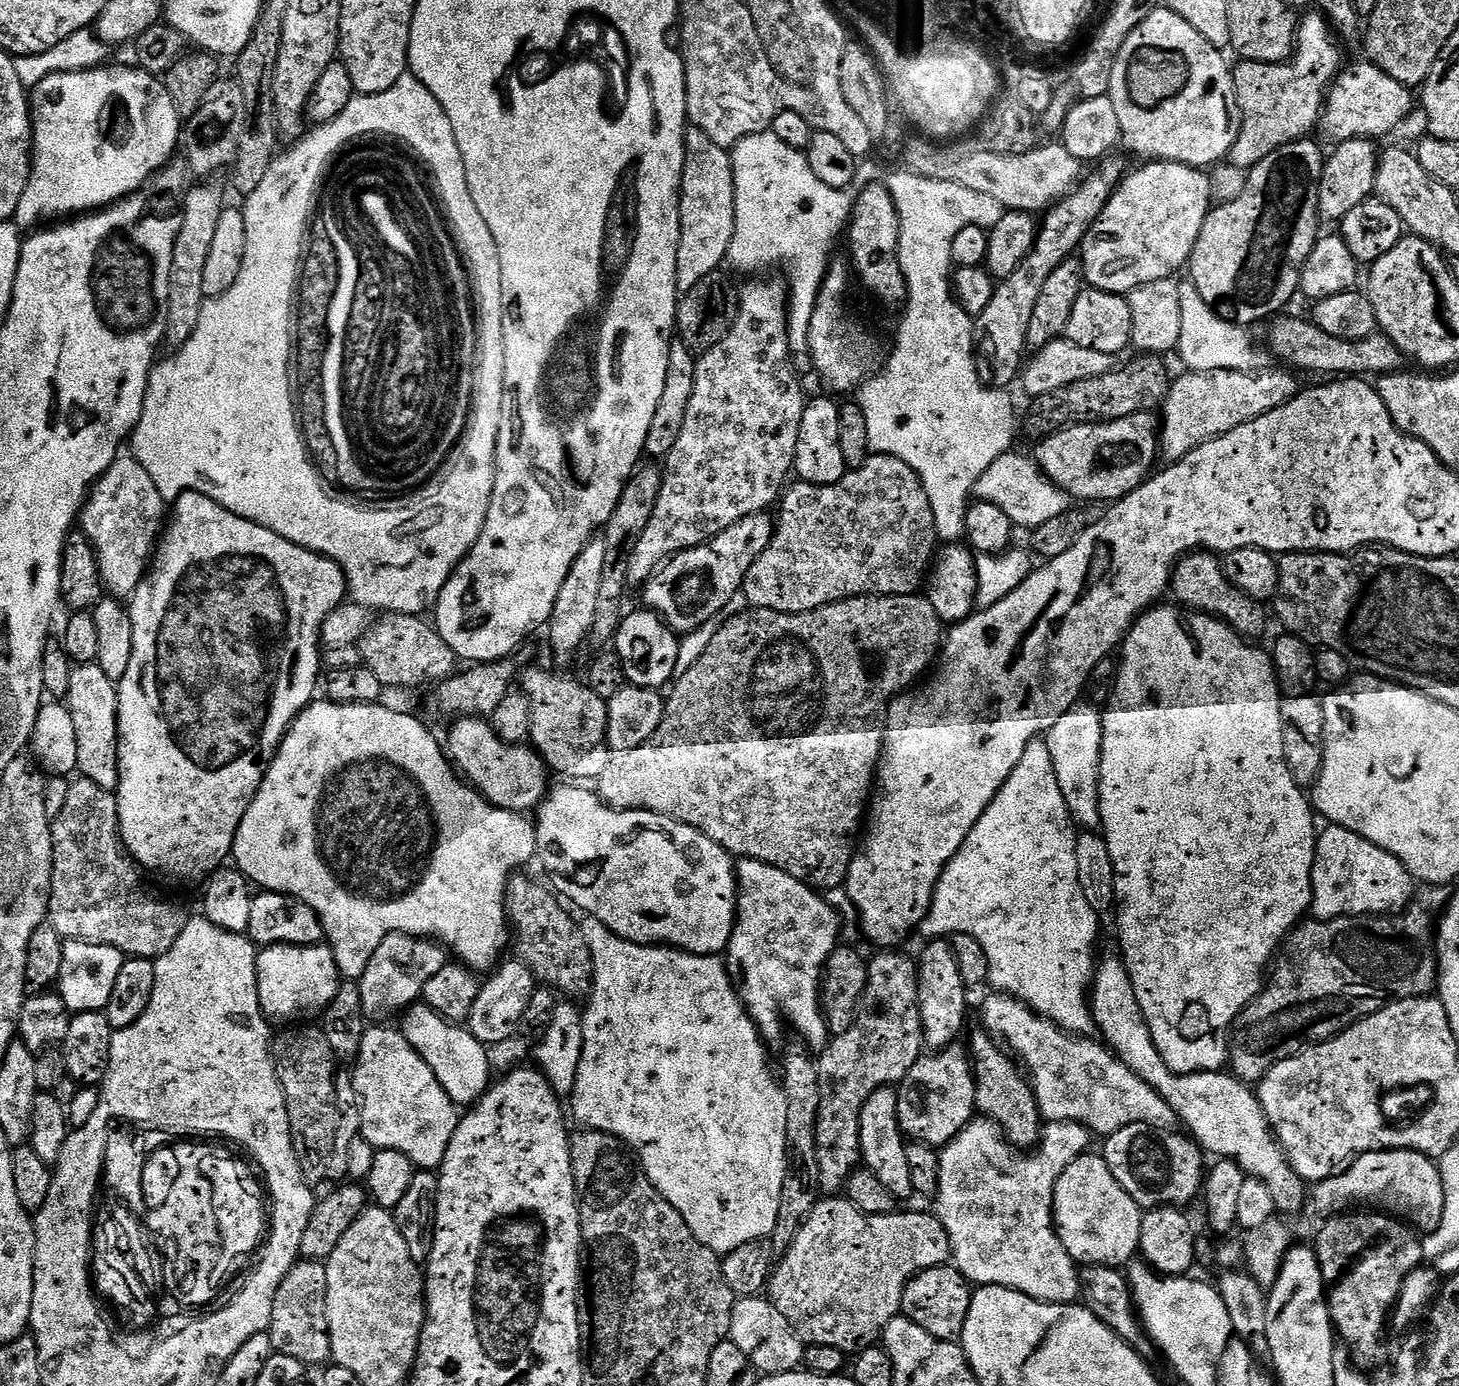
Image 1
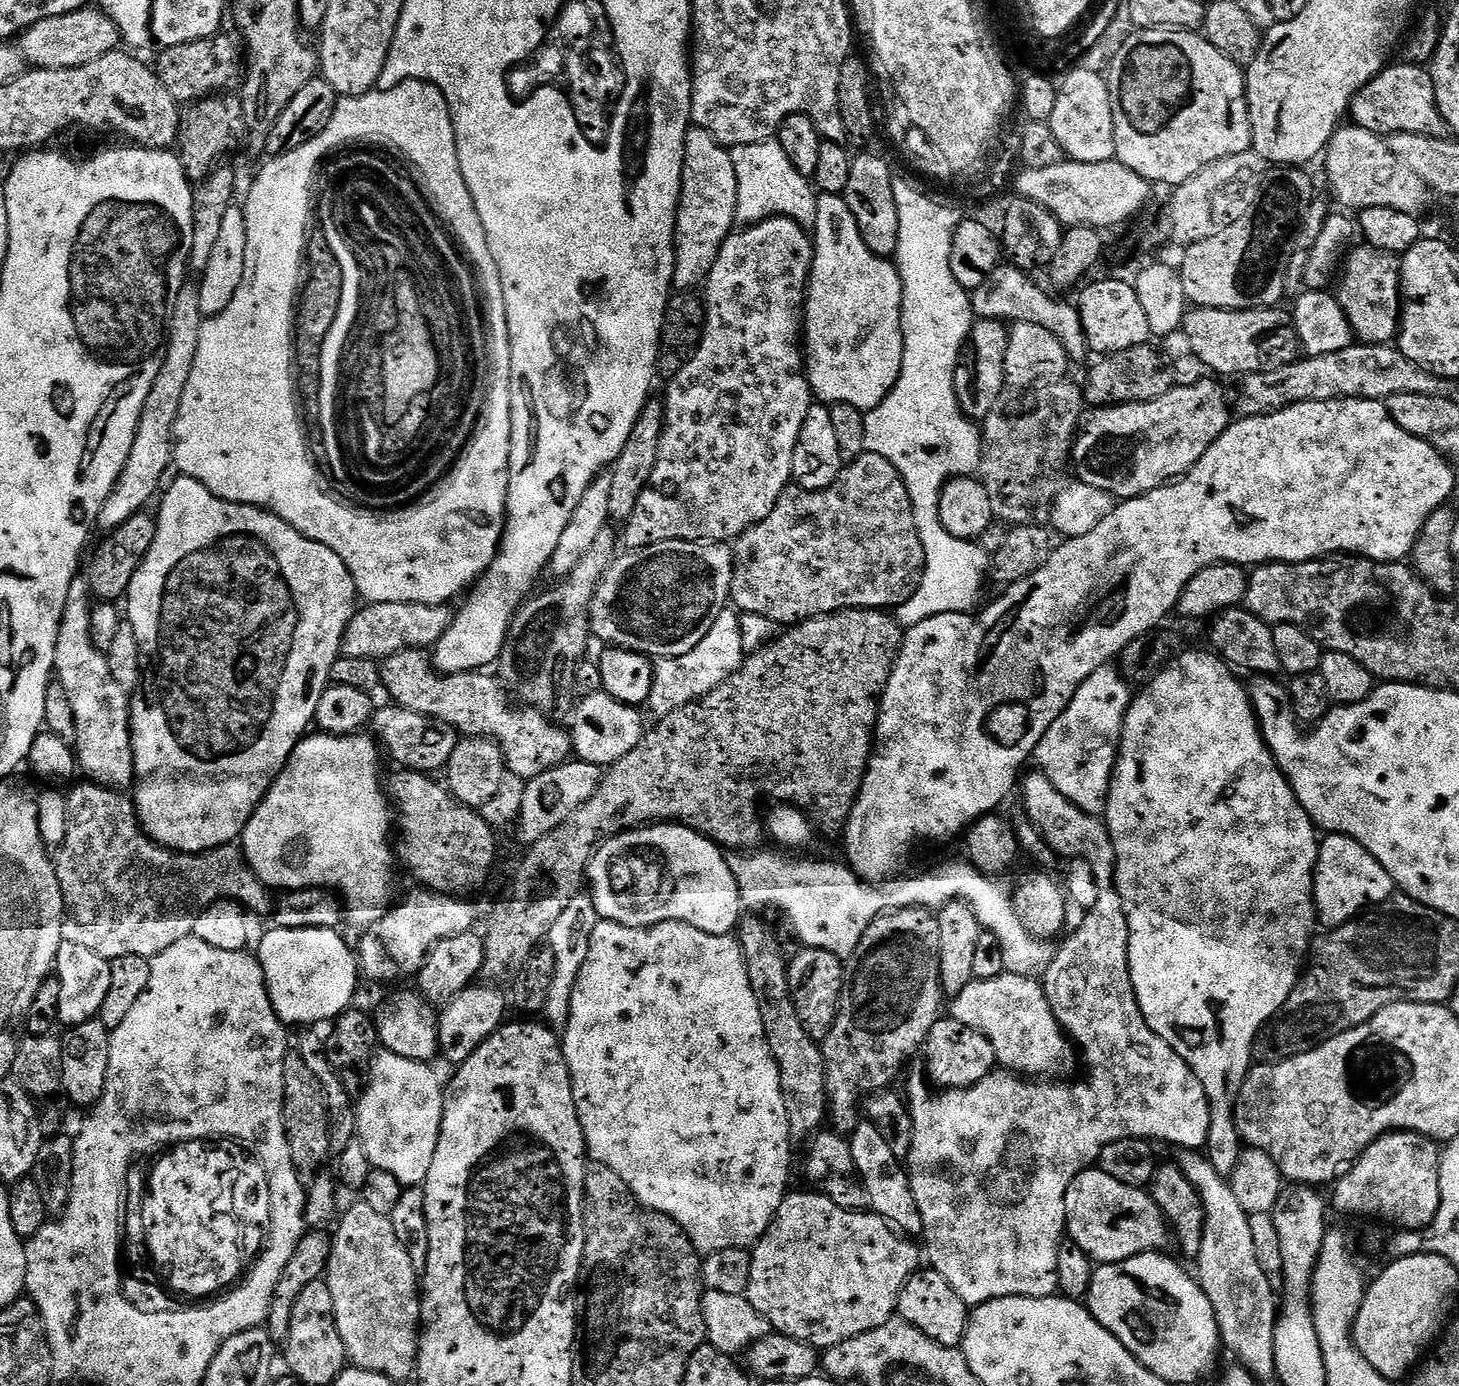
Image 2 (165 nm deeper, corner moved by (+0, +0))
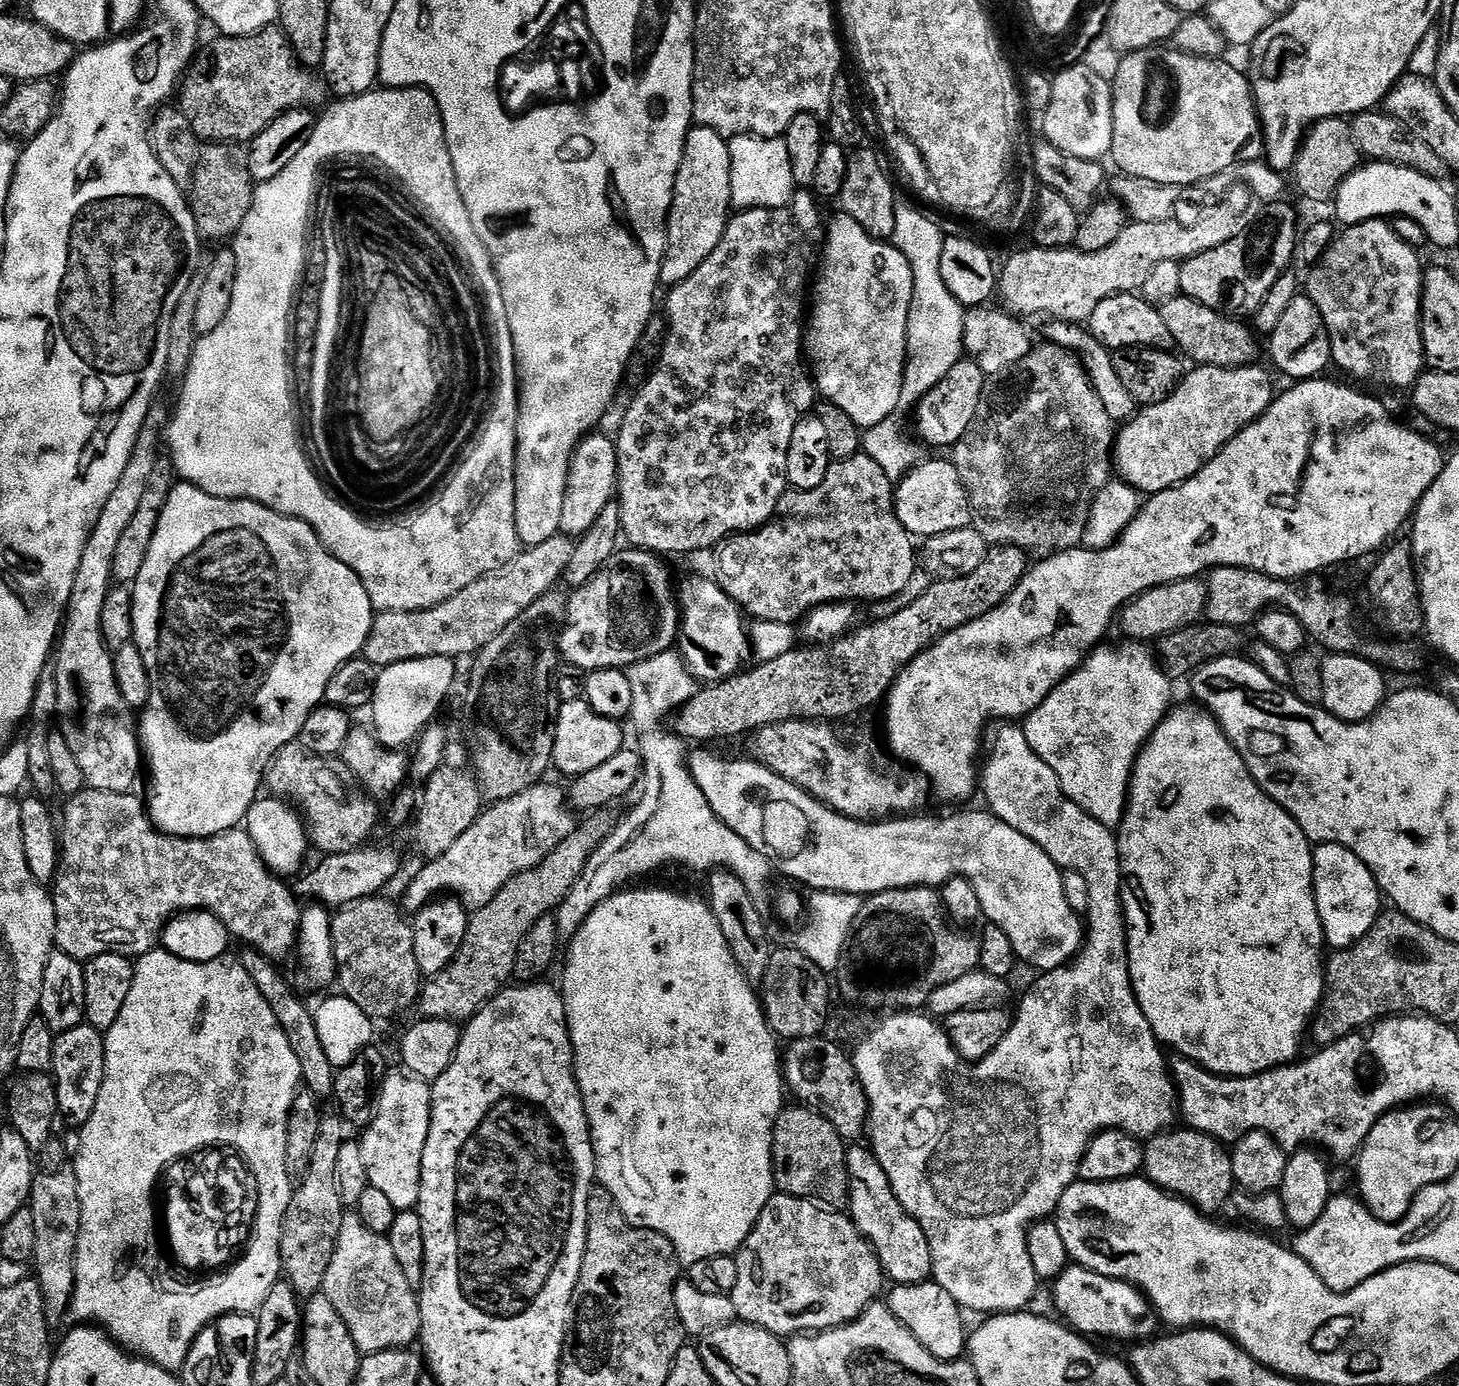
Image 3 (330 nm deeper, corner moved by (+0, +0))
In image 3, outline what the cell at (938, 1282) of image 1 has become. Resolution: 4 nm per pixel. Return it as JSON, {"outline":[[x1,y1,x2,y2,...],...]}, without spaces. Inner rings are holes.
{"outline":[[931,1278,923,1280,920,1284,897,1284,891,1290,893,1292,889,1291,889,1296,886,1296,888,1309,894,1314,894,1318,898,1318,898,1322,902,1322,902,1326,906,1326,906,1330,910,1330,910,1334,914,1334,914,1338,918,1338,918,1342,922,1342,922,1346,926,1346,926,1350,930,1350,930,1354,934,1354,934,1358,959,1360,965,1355,970,1335,969,1329,964,1329,965,1313,960,1304,950,1298,948,1291,942,1290,942,1286,938,1286]]}

